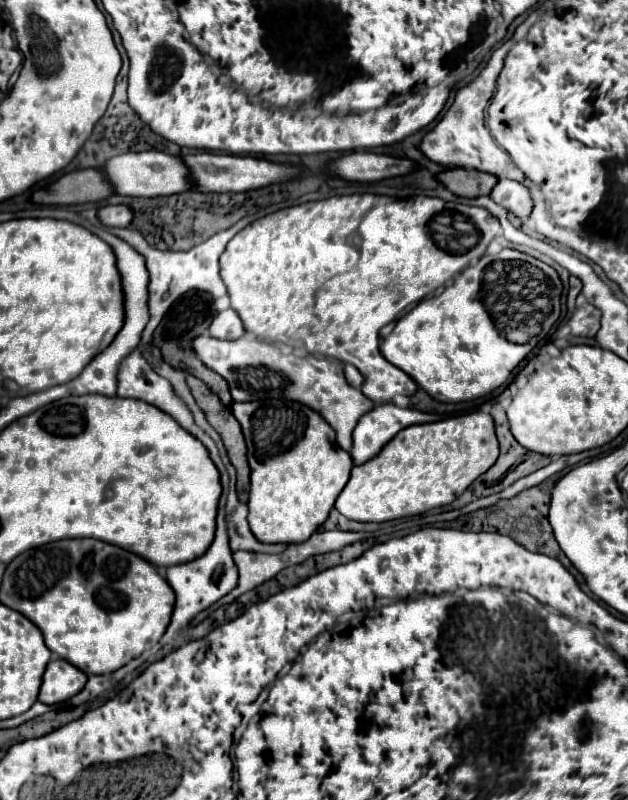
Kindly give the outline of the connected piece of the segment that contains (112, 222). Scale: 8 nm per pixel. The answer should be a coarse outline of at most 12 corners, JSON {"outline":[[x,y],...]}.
{"outline":[[124,204],[98,208],[104,226],[126,228],[132,210]]}

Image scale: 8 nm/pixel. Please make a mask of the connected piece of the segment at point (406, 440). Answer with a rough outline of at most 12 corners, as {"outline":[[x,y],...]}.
{"outline":[[470,412],[400,430],[334,508],[386,522],[456,500],[498,458]]}

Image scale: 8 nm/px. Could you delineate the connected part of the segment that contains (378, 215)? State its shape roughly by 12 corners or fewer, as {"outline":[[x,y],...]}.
{"outline":[[332,196],[228,242],[246,332],[418,386],[380,328],[500,222],[440,198]]}

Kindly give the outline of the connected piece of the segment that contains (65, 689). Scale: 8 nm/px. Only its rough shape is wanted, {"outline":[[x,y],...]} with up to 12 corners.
{"outline":[[56,658],[48,662],[38,700],[58,704],[88,676]]}

